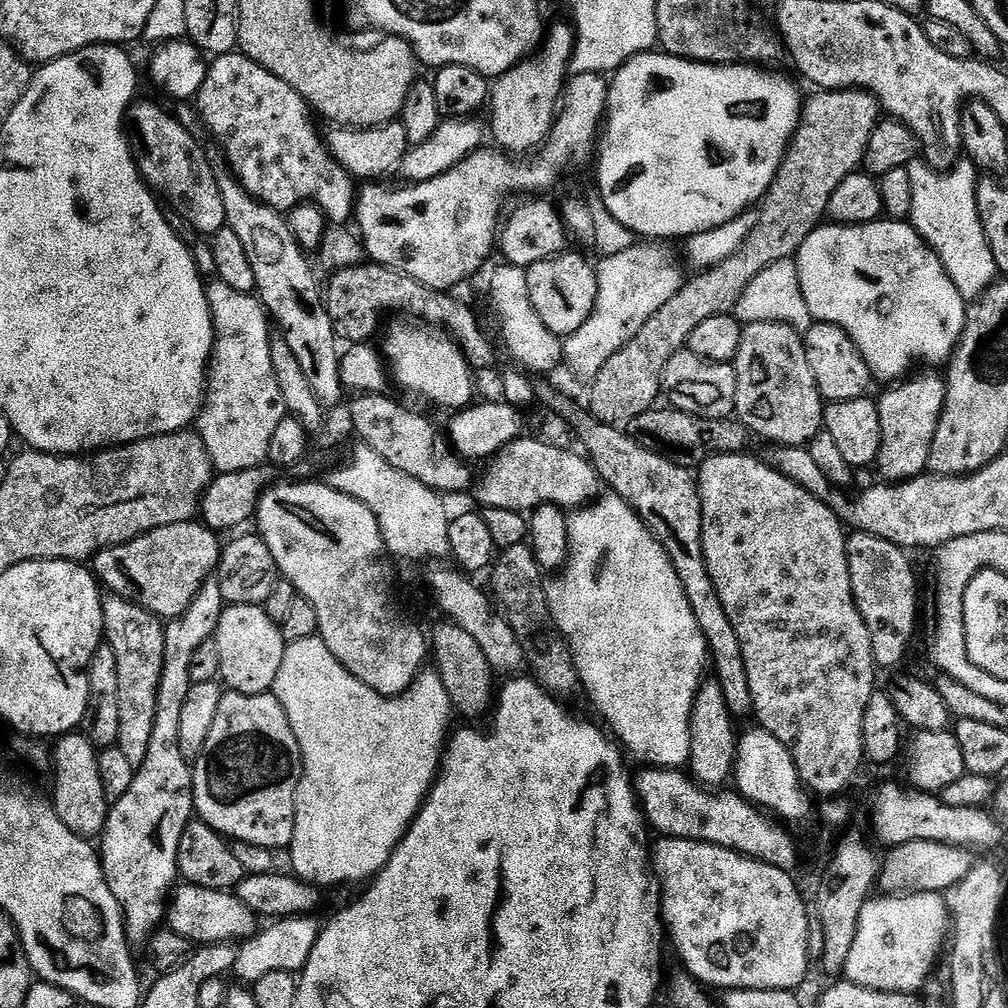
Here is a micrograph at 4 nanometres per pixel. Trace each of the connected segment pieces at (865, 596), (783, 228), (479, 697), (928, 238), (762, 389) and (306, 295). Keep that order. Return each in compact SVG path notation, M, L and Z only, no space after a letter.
M853 531L847 537L848 569L850 570L850 586L854 594L854 602L866 622L866 630L870 630L872 653L876 659L877 669L896 668L908 650L908 642L916 628L916 578L912 574L912 564L908 561L909 553L896 544L886 542L886 538L878 538L874 534Z
M837 88L835 90L820 90L815 93L817 96L812 96L803 101L800 109L800 121L796 123L796 132L792 135L792 140L788 144L788 151L784 153L784 160L780 163L780 169L778 174L772 180L772 185L768 187L768 193L764 195L762 203L759 205L756 212L756 225L754 230L750 230L750 234L746 238L746 242L742 242L742 246L734 254L730 254L730 258L726 258L722 262L718 262L712 268L705 268L697 271L696 276L692 276L681 283L680 288L674 294L669 301L666 301L658 311L650 318L646 319L646 324L638 330L638 334L630 338L628 342L616 354L611 355L598 371L596 377L593 378L590 383L590 389L592 393L588 396L587 407L590 409L591 415L595 416L597 420L602 424L615 424L617 426L627 426L634 418L638 418L638 414L642 414L647 408L653 407L657 403L658 397L661 395L660 391L660 379L662 378L662 370L666 366L666 362L673 354L681 351L687 345L688 338L692 332L702 322L705 322L708 318L714 318L715 316L731 316L736 311L738 306L738 298L742 298L742 294L746 290L746 286L750 286L750 282L754 282L754 278L758 278L758 274L762 274L762 270L766 270L766 266L770 266L774 262L782 262L783 260L790 260L795 257L796 251L800 248L800 243L813 232L815 228L821 227L822 221L828 216L828 207L830 206L830 198L834 194L834 190L838 190L838 186L842 186L842 182L851 172L857 171L863 165L864 155L866 154L866 142L870 142L870 134L876 128L877 124L882 119L882 109L879 100L870 92L863 91L859 88Z
M451 622L436 624L430 632L430 660L434 665L434 671L439 676L442 686L448 691L448 698L457 713L462 712L466 716L478 716L494 702L494 688L492 692L492 676L494 670L488 664L486 654L482 654L482 646L474 642L462 626Z
M960 159L947 170L937 170L924 162L908 165L910 186L914 186L910 223L940 259L958 294L962 294L966 302L971 302L997 279L998 269L976 205L978 169L971 160Z
M749 324L743 329L741 334L741 342L738 346L737 354L734 359L734 367L736 370L736 393L734 394L734 402L736 403L735 419L747 426L748 431L760 436L764 440L773 440L771 443L776 446L806 446L811 443L813 437L820 433L824 422L825 401L820 395L818 386L814 382L814 374L810 374L810 362L806 362L806 350L804 349L804 341L801 333L795 332L790 326L785 324Z
M217 163L214 171L222 206L226 206L227 227L238 234L238 239L246 250L246 258L250 258L260 303L264 305L264 310L274 321L275 327L277 324L282 331L288 332L281 332L282 338L290 346L294 358L298 358L310 382L310 390L314 390L320 403L325 406L338 403L340 392L342 393L341 353L336 352L336 331L332 329L330 314L326 314L324 309L321 281L316 281L316 276L304 257L307 256L305 249L294 238L287 219L276 209L255 200L233 176L227 163Z

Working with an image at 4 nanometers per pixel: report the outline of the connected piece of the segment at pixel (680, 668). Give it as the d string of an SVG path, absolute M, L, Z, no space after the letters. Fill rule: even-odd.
M615 494L607 495L601 495L595 502L573 511L567 517L569 557L562 572L564 577L556 585L548 588L548 608L552 612L552 620L556 623L556 627L568 641L568 647L572 649L572 657L576 663L576 672L580 676L583 691L585 693L588 691L592 695L592 704L600 711L599 719L607 725L611 735L623 745L627 755L637 756L642 762L641 765L644 766L680 770L687 765L690 758L690 714L694 706L694 698L706 676L704 664L706 668L706 661L709 659L708 643L702 630L698 630L698 620L694 618L694 612L690 610L690 604L678 582L678 576L674 574L672 563L669 562L662 546L656 541L656 537L648 531L648 527L642 523L627 502Z

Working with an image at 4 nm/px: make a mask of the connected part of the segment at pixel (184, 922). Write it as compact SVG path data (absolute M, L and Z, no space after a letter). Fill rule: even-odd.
M180 882L171 889L166 900L166 924L174 934L188 940L189 945L225 944L243 942L250 936L257 935L258 917L234 894L203 888L197 884Z

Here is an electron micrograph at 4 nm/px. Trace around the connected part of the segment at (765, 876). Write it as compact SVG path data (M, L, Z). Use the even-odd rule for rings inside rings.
M667 838L657 839L657 844L655 848L654 844L654 872L658 877L658 883L660 885L660 891L662 893L662 919L666 925L667 935L670 937L670 944L676 947L676 952L678 955L684 959L684 964L686 967L687 975L693 976L696 980L700 981L701 984L707 986L709 989L712 988L724 988L723 990L776 990L782 992L791 992L793 990L799 989L799 984L803 982L808 976L808 920L810 924L810 908L804 905L804 900L800 897L800 892L796 889L796 884L792 881L793 873L791 871L779 868L778 866L770 866L766 862L761 860L755 860L749 856L744 856L740 852L736 852L733 848L723 848L717 844L707 844L706 842L698 842L697 840L669 840Z

